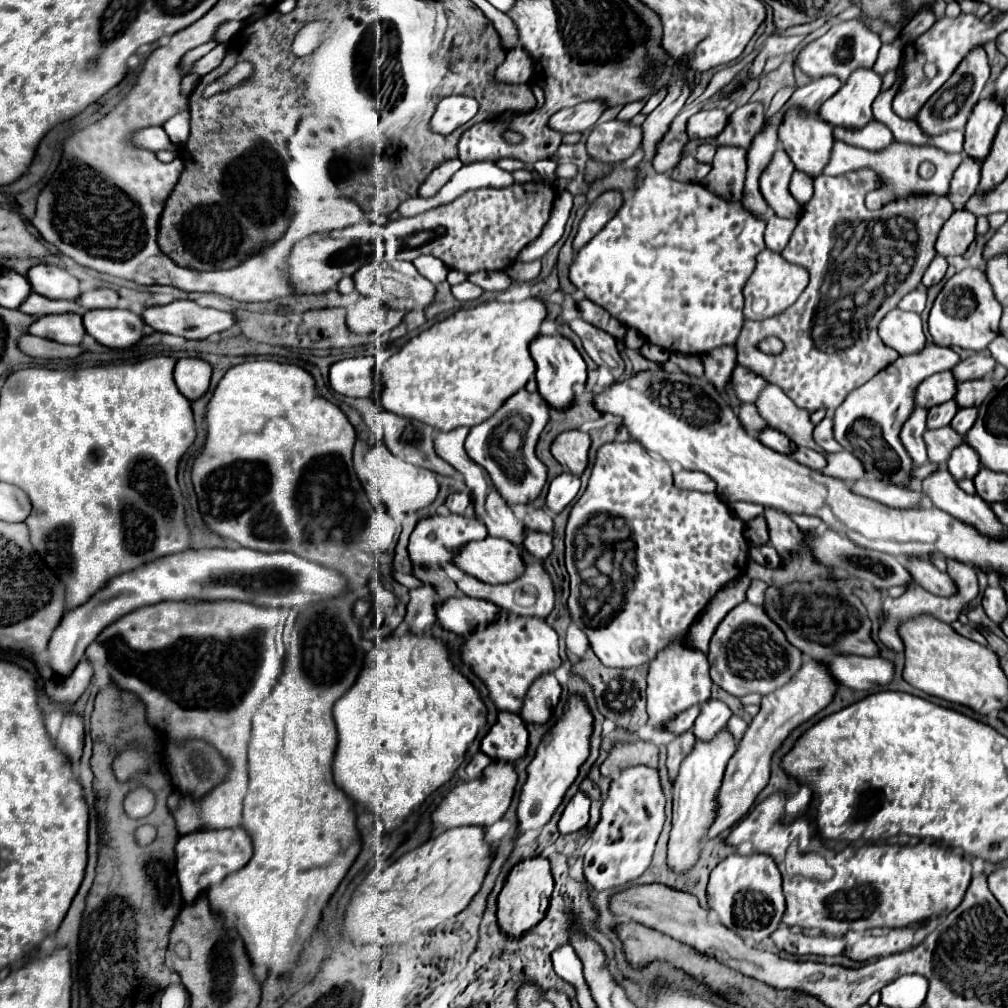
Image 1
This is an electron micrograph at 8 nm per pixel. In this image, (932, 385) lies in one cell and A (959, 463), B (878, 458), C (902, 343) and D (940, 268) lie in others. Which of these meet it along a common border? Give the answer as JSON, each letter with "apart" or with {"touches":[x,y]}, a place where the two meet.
{"A":"apart","B":{"touches":[924,380]},"C":"apart","D":"apart"}

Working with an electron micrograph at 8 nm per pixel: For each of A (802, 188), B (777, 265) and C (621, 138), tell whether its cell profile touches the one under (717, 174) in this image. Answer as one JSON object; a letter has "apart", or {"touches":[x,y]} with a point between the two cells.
{"A":"apart","B":"apart","C":"apart"}

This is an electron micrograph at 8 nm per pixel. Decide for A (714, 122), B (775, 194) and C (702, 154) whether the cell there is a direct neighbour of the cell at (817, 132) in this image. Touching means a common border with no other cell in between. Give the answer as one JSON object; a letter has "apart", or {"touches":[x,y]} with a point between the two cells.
{"A":"apart","B":{"touches":[788,158]},"C":"apart"}

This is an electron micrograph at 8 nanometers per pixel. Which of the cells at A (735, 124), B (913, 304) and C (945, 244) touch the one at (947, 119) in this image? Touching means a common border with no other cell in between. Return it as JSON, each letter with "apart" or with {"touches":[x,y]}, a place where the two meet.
{"A":"apart","B":"apart","C":"apart"}

